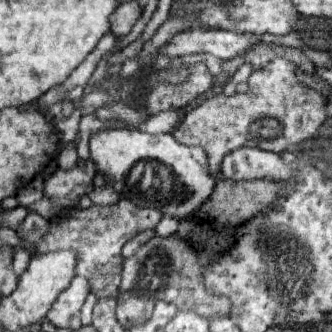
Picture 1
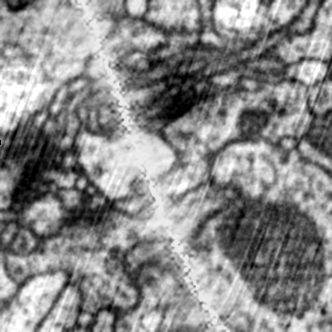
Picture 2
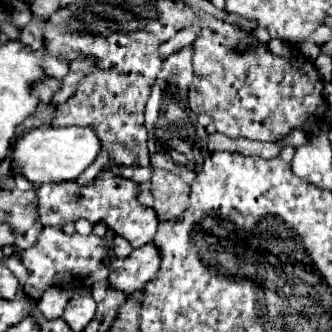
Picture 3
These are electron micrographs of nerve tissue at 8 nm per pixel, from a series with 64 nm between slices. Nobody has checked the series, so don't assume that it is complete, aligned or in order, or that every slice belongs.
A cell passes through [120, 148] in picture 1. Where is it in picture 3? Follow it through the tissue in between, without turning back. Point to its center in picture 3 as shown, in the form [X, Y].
[44, 155]

